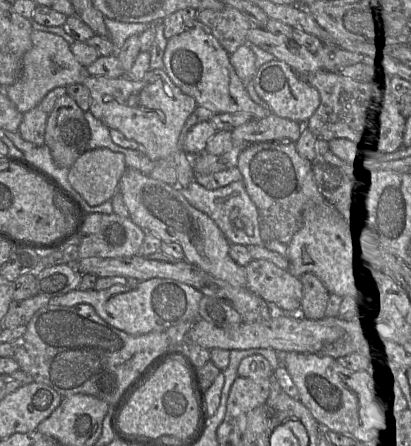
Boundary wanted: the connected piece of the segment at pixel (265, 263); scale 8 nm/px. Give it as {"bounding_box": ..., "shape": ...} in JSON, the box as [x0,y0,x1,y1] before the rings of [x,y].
{"bounding_box":[246,259,303,313],"shape":[[[264,259],[252,260],[246,267],[247,288],[260,296],[268,304],[282,313],[300,313],[303,297],[303,286],[300,278],[292,275],[289,270],[281,269],[273,262]]]}

